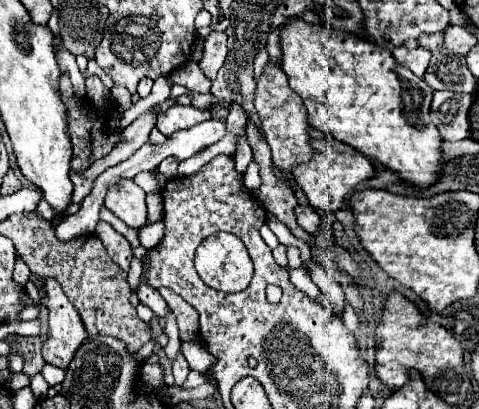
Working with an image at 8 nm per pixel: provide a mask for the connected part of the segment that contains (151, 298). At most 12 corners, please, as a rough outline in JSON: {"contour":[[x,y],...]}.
{"contour":[[139,283],[139,303],[165,319],[169,307],[159,291]]}

